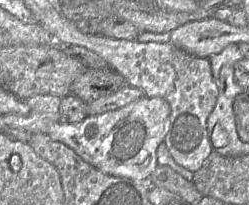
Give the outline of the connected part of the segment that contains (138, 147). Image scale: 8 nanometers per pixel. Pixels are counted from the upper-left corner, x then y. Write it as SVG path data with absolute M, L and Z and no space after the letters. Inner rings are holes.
M144 96L120 109L87 116L77 124L57 122L48 135L103 173L149 183L149 177L158 166L156 150L167 133L170 112L170 105L165 99Z

